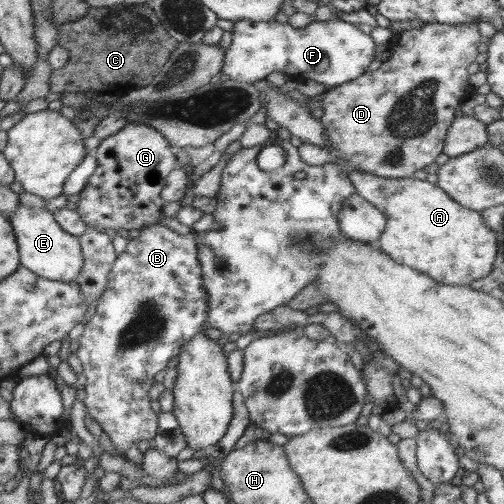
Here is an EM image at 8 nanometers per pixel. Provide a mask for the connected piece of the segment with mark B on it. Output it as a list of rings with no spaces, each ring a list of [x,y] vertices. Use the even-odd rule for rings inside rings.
[[[160,223],[146,226],[140,230],[140,236],[136,238],[130,238],[130,242],[126,246],[126,250],[122,252],[114,262],[112,269],[108,273],[108,284],[106,290],[101,294],[100,299],[96,302],[96,312],[90,316],[90,321],[81,327],[80,331],[76,333],[76,339],[78,341],[78,350],[75,352],[76,356],[80,359],[83,366],[84,378],[86,383],[84,384],[84,390],[86,391],[86,397],[83,399],[83,403],[86,405],[87,414],[89,414],[99,425],[102,432],[108,434],[113,446],[121,452],[126,452],[128,448],[138,444],[141,440],[152,440],[156,434],[158,423],[157,414],[150,407],[150,397],[148,397],[148,391],[154,381],[154,376],[160,372],[160,370],[166,369],[168,362],[171,358],[174,358],[182,352],[183,345],[192,340],[194,336],[206,327],[207,319],[210,314],[210,297],[202,286],[202,273],[201,265],[198,261],[198,234],[194,231],[190,232],[190,235],[182,236],[170,228],[167,228]]]

